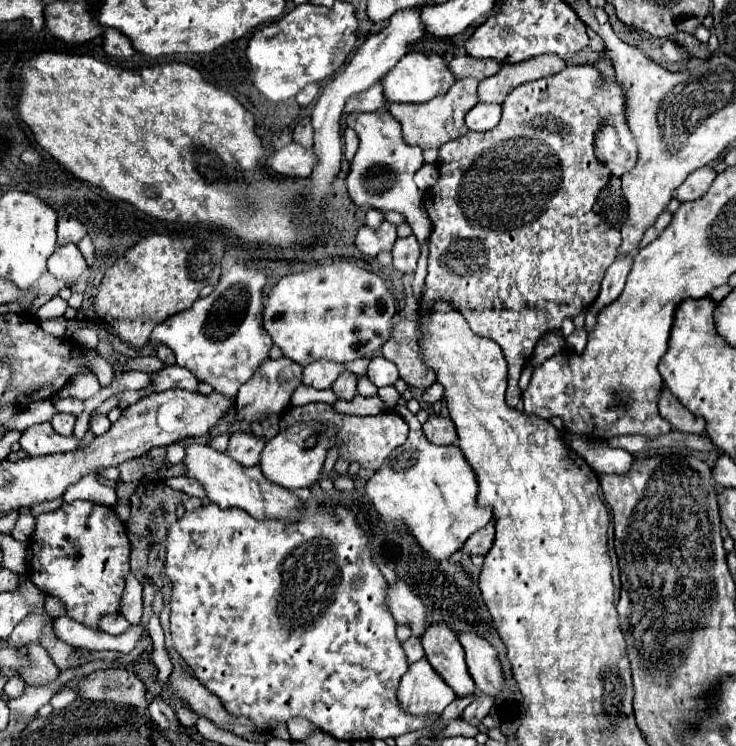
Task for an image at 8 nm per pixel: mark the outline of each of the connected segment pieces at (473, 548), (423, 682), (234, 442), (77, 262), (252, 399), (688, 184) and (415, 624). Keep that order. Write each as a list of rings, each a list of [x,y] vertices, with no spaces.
[[[490,521],[488,525],[484,525],[476,533],[472,533],[466,539],[466,545],[462,547],[462,551],[468,555],[484,555],[486,551],[490,551],[492,541],[494,541],[494,521]]]
[[[420,659],[402,675],[396,697],[406,713],[440,715],[456,699],[456,693],[432,671],[428,661]]]
[[[238,431],[238,433],[234,433],[230,437],[226,455],[232,457],[234,461],[238,461],[242,467],[252,467],[252,465],[258,465],[262,449],[264,449],[264,441],[262,439]]]
[[[62,245],[52,253],[52,257],[48,261],[48,271],[56,279],[60,279],[68,287],[72,287],[84,275],[86,263],[76,245]]]
[[[280,357],[280,359],[266,359],[258,373],[240,387],[238,395],[236,395],[236,413],[240,419],[248,421],[248,423],[254,423],[254,421],[260,421],[268,415],[274,415],[274,413],[282,413],[288,405],[290,405],[290,397],[294,393],[294,389],[302,383],[302,367],[286,357]]]
[[[702,167],[702,169],[696,169],[674,193],[672,193],[672,197],[674,199],[678,199],[678,201],[694,201],[694,199],[700,199],[706,191],[708,191],[708,187],[710,187],[710,183],[714,181],[714,177],[716,177],[716,171],[712,169],[712,167]]]
[[[396,579],[394,585],[388,585],[386,607],[392,613],[392,617],[396,619],[396,623],[408,625],[416,637],[420,637],[426,631],[426,627],[428,627],[426,607],[420,601],[420,597],[416,597],[402,579]]]

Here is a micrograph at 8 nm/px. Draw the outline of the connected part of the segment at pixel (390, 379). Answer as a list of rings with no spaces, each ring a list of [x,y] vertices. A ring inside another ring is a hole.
[[[382,355],[370,359],[368,365],[368,379],[376,385],[376,387],[386,387],[386,385],[394,385],[398,379],[398,369],[392,365],[392,361],[384,359]]]

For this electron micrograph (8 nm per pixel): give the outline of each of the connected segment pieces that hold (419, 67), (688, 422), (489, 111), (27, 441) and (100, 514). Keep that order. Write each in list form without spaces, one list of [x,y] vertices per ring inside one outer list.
[[[406,53],[390,73],[382,79],[384,97],[388,103],[426,103],[436,95],[446,93],[454,85],[454,75],[448,71],[444,59],[436,53]]]
[[[662,387],[660,391],[660,401],[658,401],[658,409],[660,409],[660,415],[672,423],[672,427],[676,431],[682,431],[682,433],[704,433],[704,421],[702,417],[690,413],[672,393],[670,389]]]
[[[478,103],[466,113],[466,127],[470,131],[490,131],[500,121],[500,105]]]
[[[40,423],[28,427],[22,437],[20,445],[28,455],[50,455],[50,453],[64,453],[64,451],[74,451],[80,445],[80,439],[74,435],[58,435],[54,433],[50,423]]]
[[[74,501],[72,505],[62,505],[52,513],[42,513],[36,519],[36,531],[30,539],[30,549],[34,553],[28,569],[30,581],[50,597],[58,597],[66,603],[68,615],[92,629],[98,629],[102,615],[116,613],[124,591],[124,581],[130,571],[130,541],[124,523],[118,519],[112,507],[94,501]]]

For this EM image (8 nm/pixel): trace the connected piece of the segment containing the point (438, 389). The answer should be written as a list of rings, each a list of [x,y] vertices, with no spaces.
[[[434,383],[432,387],[428,387],[428,389],[422,393],[422,401],[432,405],[432,403],[440,401],[440,399],[442,399],[442,395],[444,395],[444,389],[442,389],[442,385],[440,385],[440,383]]]

